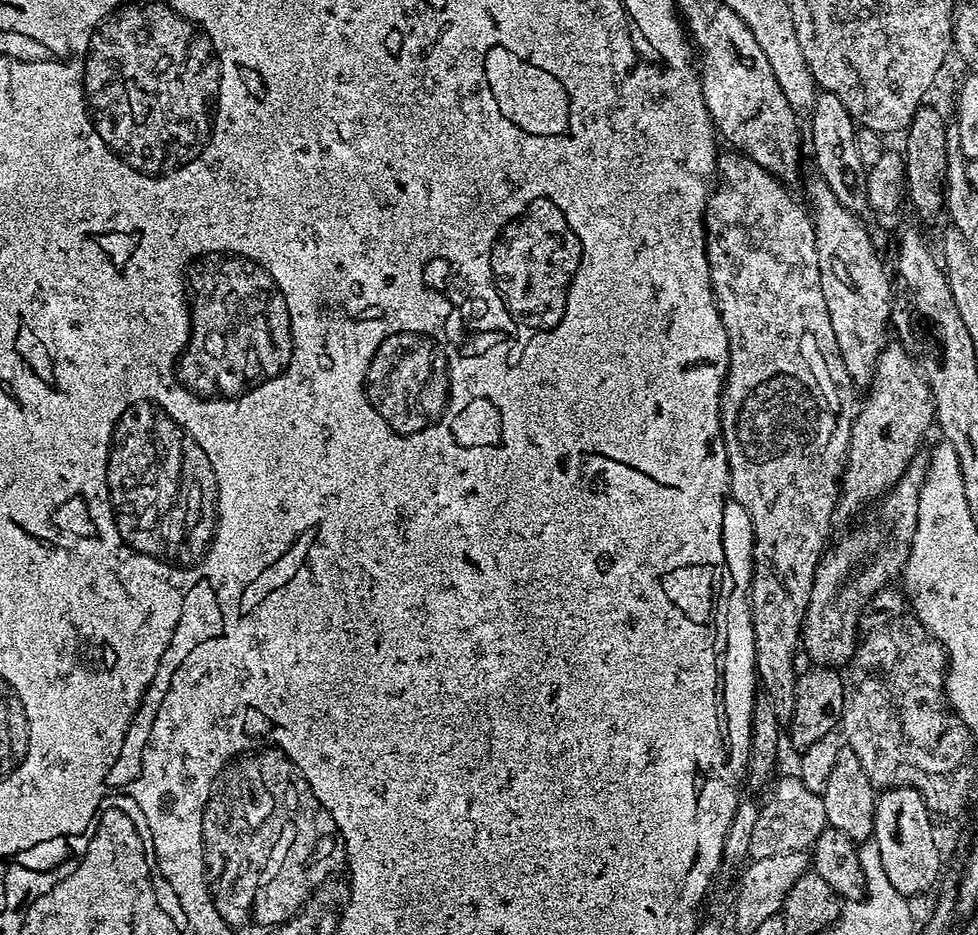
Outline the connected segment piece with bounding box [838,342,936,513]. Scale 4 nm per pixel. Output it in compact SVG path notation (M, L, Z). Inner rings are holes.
M892 342L878 358L870 383L868 397L856 409L850 430L848 461L844 464L844 479L840 481L839 511L856 512L863 504L879 501L894 487L902 474L917 459L920 443L934 424L936 407L932 391L919 363L904 345Z

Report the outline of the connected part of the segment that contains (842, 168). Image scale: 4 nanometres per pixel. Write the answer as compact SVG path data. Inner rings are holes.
M825 91L817 95L810 116L812 116L812 156L816 159L817 170L820 171L817 172L819 179L824 180L826 186L830 186L830 190L834 190L834 198L838 198L842 206L846 206L854 213L863 213L863 208L869 207L867 196L869 169L862 162L862 158L858 158L856 121L834 94Z

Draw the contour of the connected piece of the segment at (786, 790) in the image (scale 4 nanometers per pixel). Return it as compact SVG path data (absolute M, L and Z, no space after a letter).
M799 775L782 776L775 781L776 789L773 790L768 802L763 803L758 823L754 825L748 851L752 860L771 858L773 854L811 849L816 843L818 834L822 834L822 830L828 827L823 795L810 790L810 786L800 781Z

